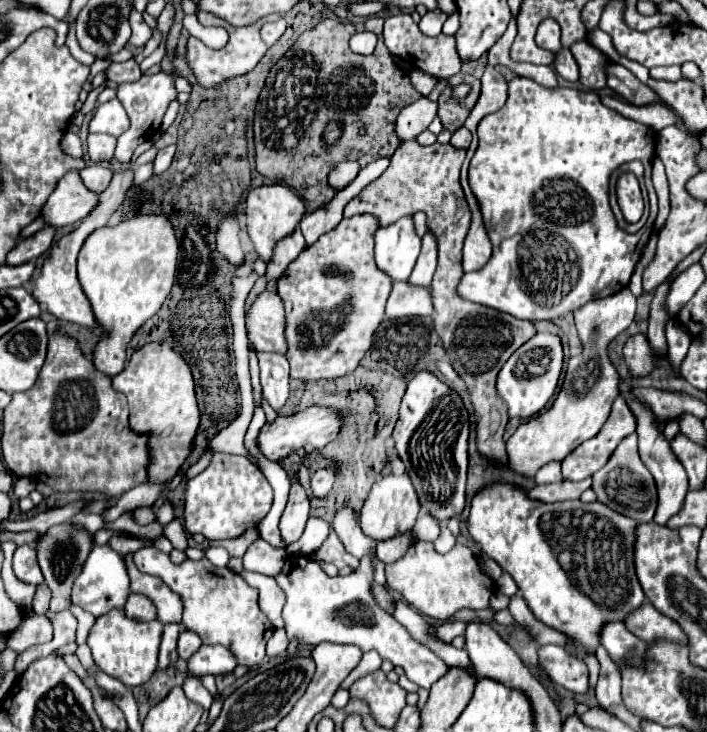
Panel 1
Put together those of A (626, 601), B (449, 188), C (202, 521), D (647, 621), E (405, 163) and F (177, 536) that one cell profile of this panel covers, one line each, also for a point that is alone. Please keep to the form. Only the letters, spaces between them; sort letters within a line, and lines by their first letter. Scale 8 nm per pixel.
A
B E
C
D
F

